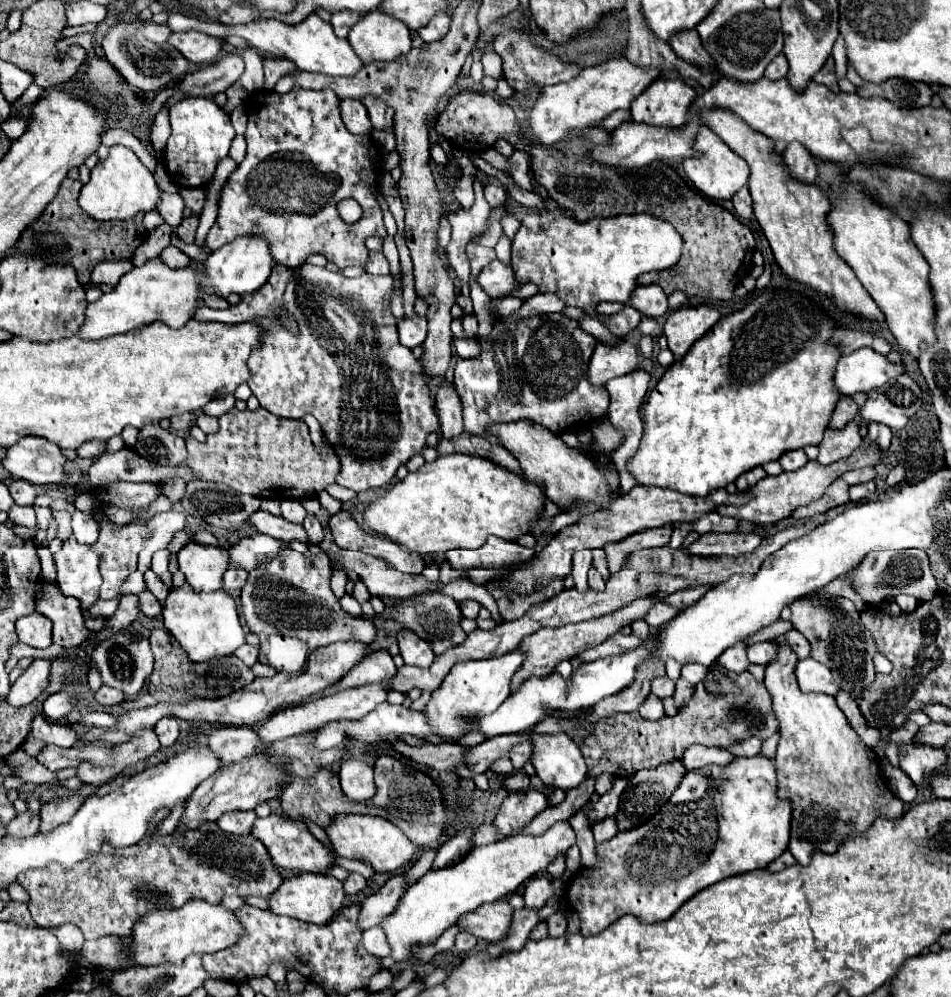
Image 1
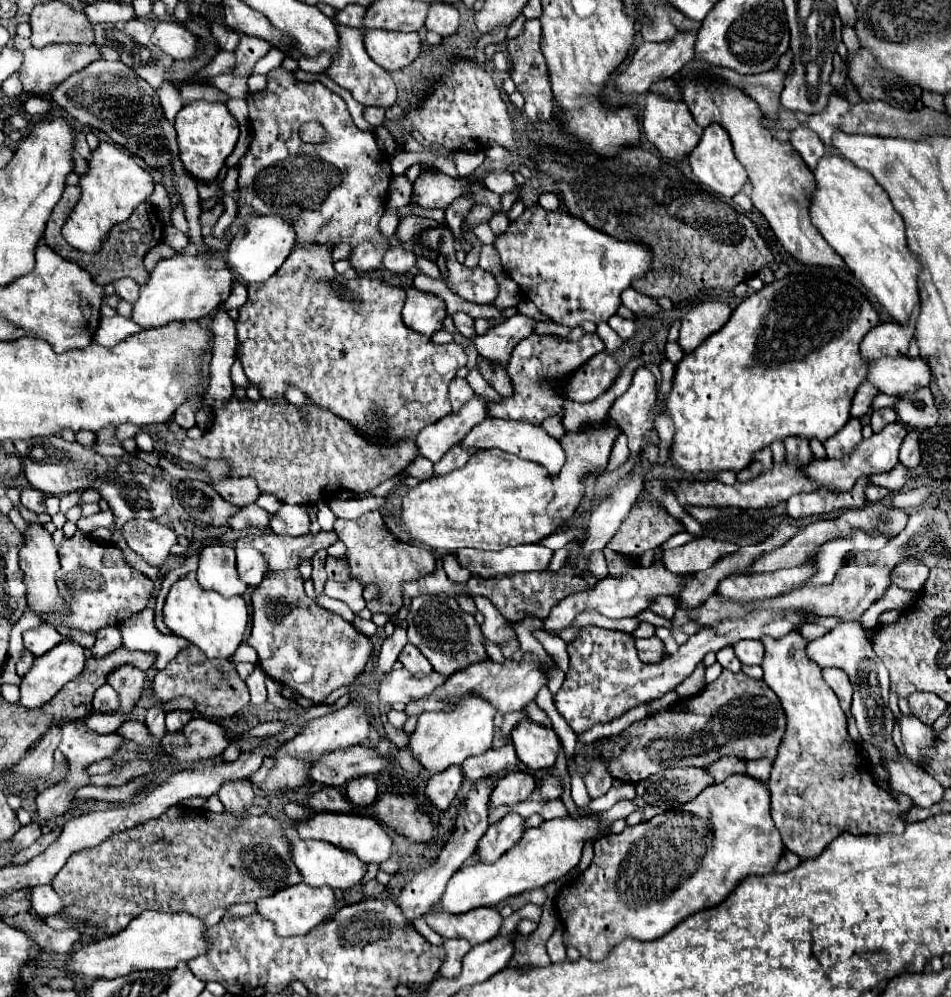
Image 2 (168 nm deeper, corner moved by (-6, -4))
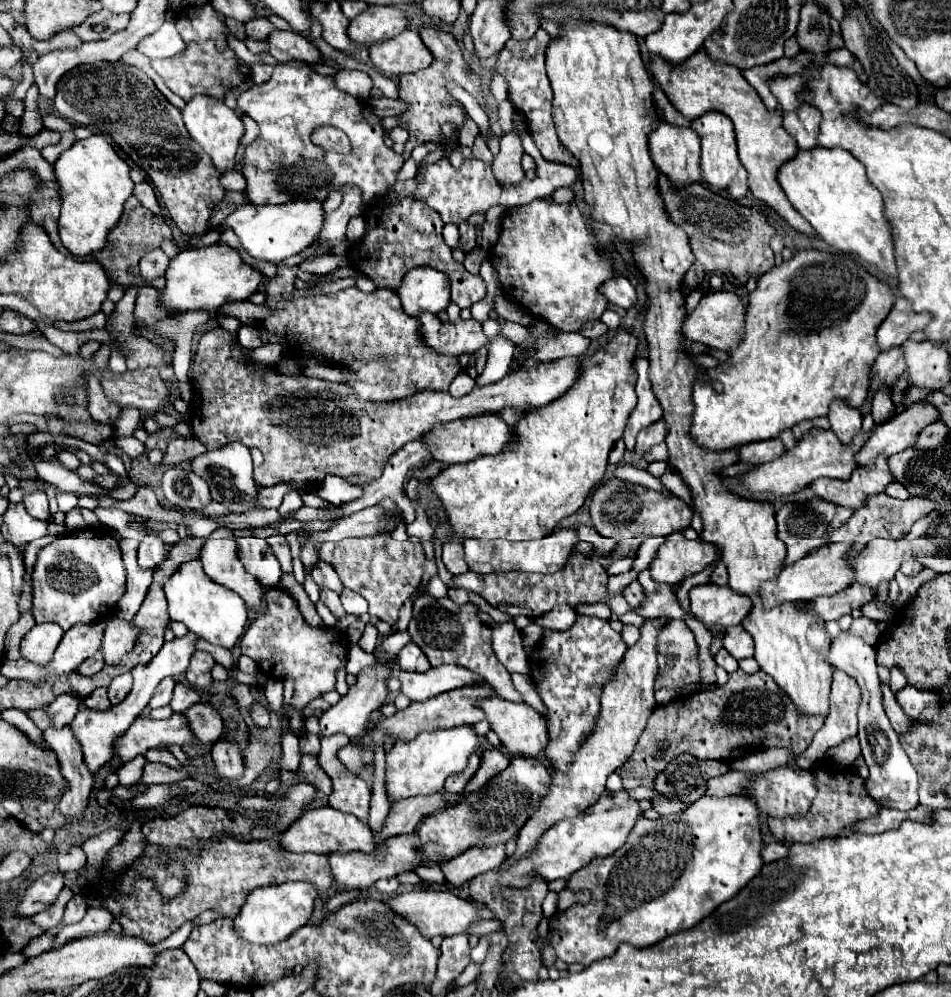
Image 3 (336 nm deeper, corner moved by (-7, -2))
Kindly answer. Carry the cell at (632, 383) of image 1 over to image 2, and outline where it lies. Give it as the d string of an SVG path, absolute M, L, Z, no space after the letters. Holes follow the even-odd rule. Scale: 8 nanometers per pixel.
M641 366L635 370L629 390L619 396L609 410L609 418L615 420L629 438L629 452L633 456L641 450L643 434L653 428L655 396L655 378L645 366Z

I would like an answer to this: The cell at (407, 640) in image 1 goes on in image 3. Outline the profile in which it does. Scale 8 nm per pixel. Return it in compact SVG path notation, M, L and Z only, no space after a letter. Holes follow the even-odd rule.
M406 644L398 656L396 656L396 662L402 670L412 670L412 672L426 672L430 668L430 662L428 658L424 656L424 652L416 646L416 644Z

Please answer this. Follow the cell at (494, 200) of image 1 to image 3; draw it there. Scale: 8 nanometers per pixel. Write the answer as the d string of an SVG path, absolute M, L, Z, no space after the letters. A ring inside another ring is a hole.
M464 220L460 228L460 248L464 252L470 252L476 246L476 226L472 226L468 220Z

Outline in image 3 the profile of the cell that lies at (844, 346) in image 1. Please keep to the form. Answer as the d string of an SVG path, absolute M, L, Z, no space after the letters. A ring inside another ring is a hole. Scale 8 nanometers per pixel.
M904 298L894 302L888 318L878 328L878 346L882 352L888 352L894 346L900 346L908 340L908 336L916 330L924 330L926 324L932 320L930 314L916 314L912 312L912 304Z

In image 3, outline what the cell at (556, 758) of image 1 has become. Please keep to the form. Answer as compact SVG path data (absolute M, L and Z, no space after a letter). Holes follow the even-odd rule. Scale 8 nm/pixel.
M488 698L480 702L480 708L484 708L486 712L486 720L490 722L492 730L500 736L502 746L514 754L514 756L526 756L526 758L538 758L544 748L548 746L548 728L546 728L546 720L528 704L516 704L516 702L508 702L504 698Z

